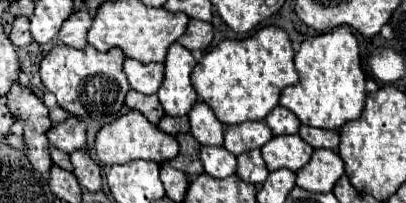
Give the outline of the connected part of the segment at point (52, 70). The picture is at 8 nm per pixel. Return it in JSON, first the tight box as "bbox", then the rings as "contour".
{"bbox":[40,45,130,119],"contour":[[[56,45],[52,47],[52,51],[42,59],[40,63],[40,75],[42,75],[42,83],[44,87],[56,95],[58,105],[62,109],[66,109],[70,115],[74,117],[94,117],[94,119],[102,119],[102,117],[116,117],[122,109],[124,109],[124,99],[126,93],[130,91],[128,79],[122,71],[126,55],[120,49],[112,49],[112,51],[98,51],[92,45],[84,47],[84,49],[74,49],[74,47],[66,47],[66,45]]]}

